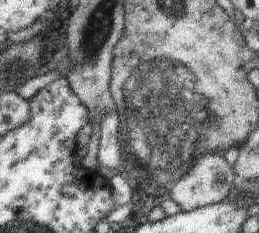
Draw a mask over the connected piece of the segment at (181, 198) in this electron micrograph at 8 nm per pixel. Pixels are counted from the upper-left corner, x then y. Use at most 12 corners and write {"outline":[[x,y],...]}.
{"outline":[[222,153],[190,162],[168,189],[181,212],[224,201],[243,179]]}

